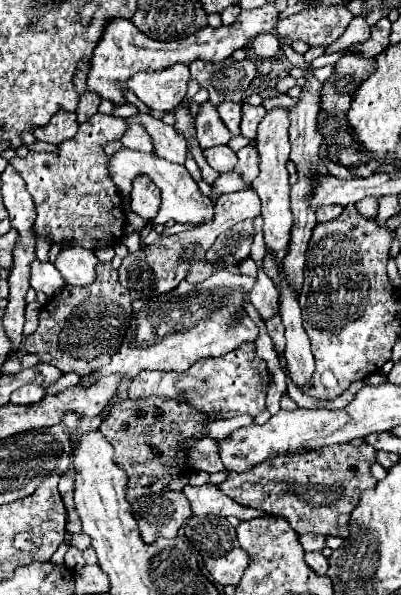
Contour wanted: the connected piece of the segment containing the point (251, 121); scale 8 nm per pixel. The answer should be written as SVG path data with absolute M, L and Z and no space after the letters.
M248 102L242 104L242 124L240 124L240 130L242 130L242 136L254 140L256 138L256 130L258 130L258 124L260 120L264 118L264 108L262 106L252 106Z

